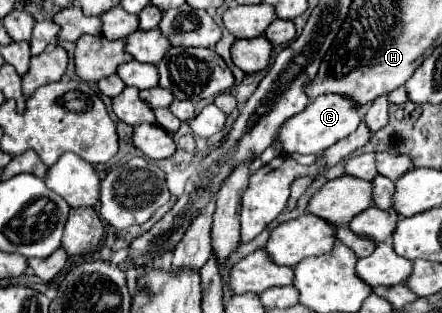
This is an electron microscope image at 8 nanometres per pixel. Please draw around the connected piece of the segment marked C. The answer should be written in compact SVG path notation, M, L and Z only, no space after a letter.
M323 94L315 100L309 102L309 106L293 116L291 120L287 120L277 136L277 140L283 144L283 152L285 154L321 154L325 148L333 146L337 140L347 138L353 130L359 128L363 114L365 114L367 106L359 106L353 98L349 96L339 96L339 94Z

